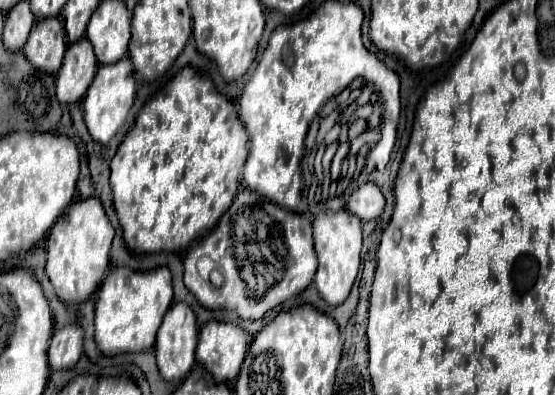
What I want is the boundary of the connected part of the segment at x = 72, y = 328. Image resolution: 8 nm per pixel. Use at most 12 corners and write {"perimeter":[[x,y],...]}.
{"perimeter":[[80,325],[54,331],[48,345],[52,371],[72,369],[82,355]]}

